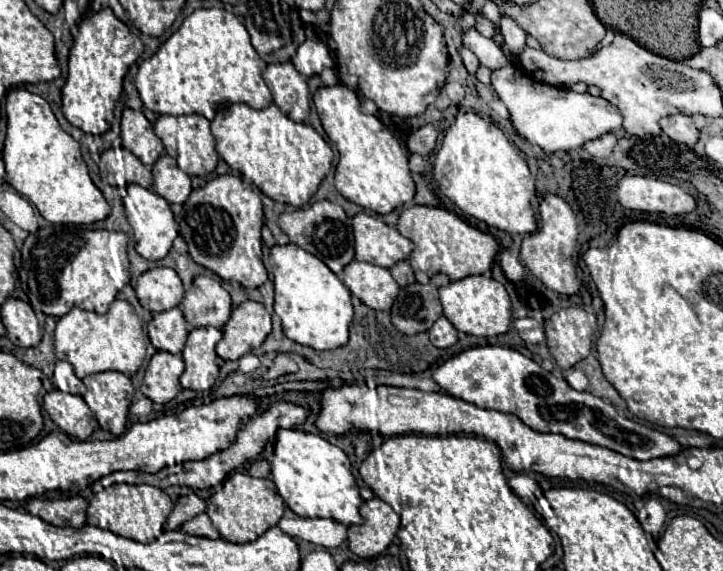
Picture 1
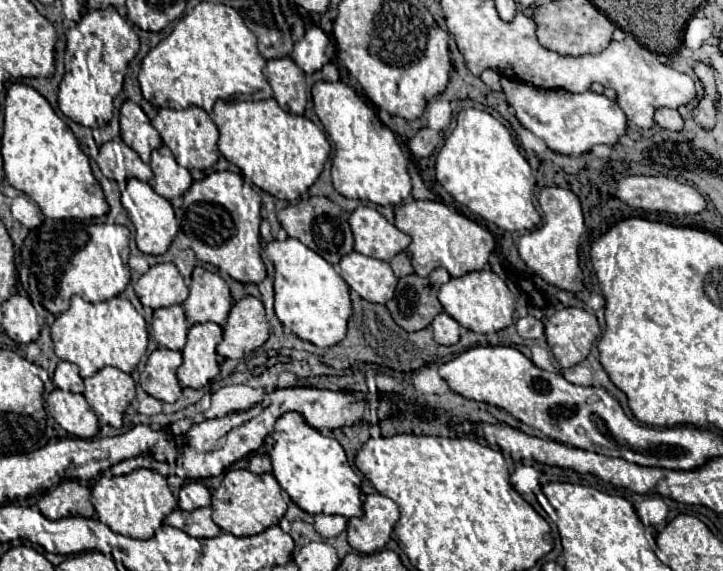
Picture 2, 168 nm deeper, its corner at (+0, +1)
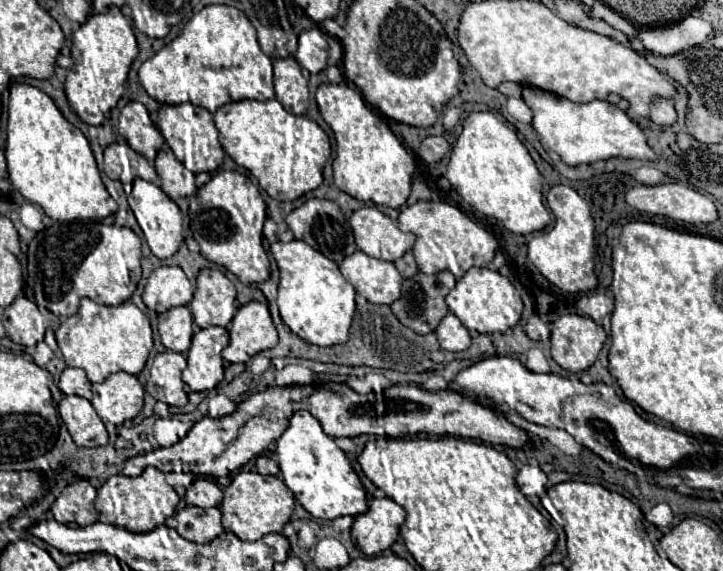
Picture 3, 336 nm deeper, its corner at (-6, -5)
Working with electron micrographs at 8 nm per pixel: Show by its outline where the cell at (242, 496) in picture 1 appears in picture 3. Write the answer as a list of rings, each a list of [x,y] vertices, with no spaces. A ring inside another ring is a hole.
[[[237,472],[231,484],[225,488],[223,502],[219,506],[223,514],[223,528],[233,532],[245,542],[255,542],[271,532],[281,532],[293,514],[295,498],[291,490],[277,476],[261,476],[257,472]]]

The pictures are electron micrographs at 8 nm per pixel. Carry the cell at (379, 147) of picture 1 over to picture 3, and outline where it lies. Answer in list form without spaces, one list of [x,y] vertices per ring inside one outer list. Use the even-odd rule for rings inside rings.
[[[321,84],[315,98],[321,116],[333,130],[337,142],[337,156],[333,160],[335,186],[361,202],[373,202],[387,208],[405,206],[411,192],[415,157],[397,140],[385,120],[347,84]]]

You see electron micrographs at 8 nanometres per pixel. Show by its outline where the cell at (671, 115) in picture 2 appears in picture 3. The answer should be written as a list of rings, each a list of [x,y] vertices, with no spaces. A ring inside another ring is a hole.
[[[655,98],[651,104],[651,120],[659,126],[671,126],[677,122],[677,112],[673,108],[673,102]]]

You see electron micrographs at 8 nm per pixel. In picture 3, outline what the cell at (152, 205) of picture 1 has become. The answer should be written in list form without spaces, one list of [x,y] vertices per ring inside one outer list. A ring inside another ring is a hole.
[[[137,178],[133,182],[132,192],[127,200],[143,231],[149,248],[151,248],[151,252],[157,258],[171,258],[177,252],[179,244],[183,242],[182,230],[185,216],[181,214],[179,206],[159,186],[155,186],[153,182],[141,180],[141,178]]]

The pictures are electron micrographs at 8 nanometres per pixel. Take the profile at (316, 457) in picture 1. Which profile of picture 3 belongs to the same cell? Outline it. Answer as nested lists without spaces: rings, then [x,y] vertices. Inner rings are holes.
[[[299,410],[291,416],[289,428],[277,440],[277,464],[285,486],[293,492],[295,500],[319,520],[335,520],[339,516],[359,516],[367,512],[365,488],[351,468],[347,454],[327,436],[317,418],[307,410]]]

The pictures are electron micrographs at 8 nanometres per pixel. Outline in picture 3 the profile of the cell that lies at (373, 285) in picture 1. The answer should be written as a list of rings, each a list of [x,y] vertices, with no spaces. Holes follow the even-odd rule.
[[[357,250],[341,262],[339,270],[371,304],[393,304],[401,296],[403,278],[393,262],[383,262]]]

